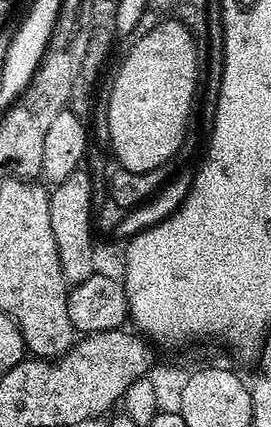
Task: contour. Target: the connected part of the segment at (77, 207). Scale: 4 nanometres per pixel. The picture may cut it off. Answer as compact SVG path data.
M87 168L74 171L62 183L51 190L50 227L54 227L54 243L58 243L58 263L62 267L62 275L69 286L90 279L97 272L96 249L92 246L92 177Z

